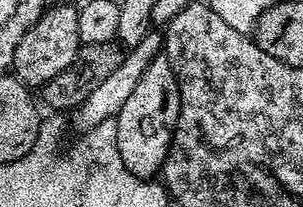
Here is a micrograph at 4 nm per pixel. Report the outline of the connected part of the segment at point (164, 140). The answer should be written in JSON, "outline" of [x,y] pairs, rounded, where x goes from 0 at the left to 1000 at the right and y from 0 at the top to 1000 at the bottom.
{"outline":[[[518,266],[485,319],[485,338],[472,343],[446,435],[380,565],[393,763],[406,763],[406,802],[419,802],[419,821],[432,821],[432,841],[446,841],[462,870],[515,855],[545,797],[571,638],[584,623],[594,507],[597,459],[578,338],[545,266]]]}

